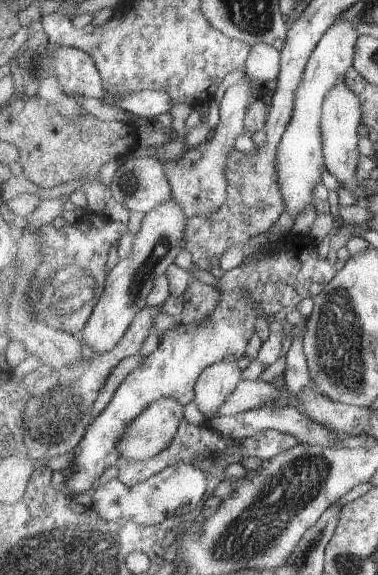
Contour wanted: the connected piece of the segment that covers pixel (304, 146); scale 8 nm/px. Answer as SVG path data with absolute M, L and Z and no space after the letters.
M337 20L325 32L306 65L304 80L297 90L293 119L278 149L280 186L286 201L286 210L291 215L299 215L309 205L317 202L314 191L322 182L323 169L326 168L322 138L323 104L327 93L338 83L346 81L349 68L354 65L359 36L355 22Z

